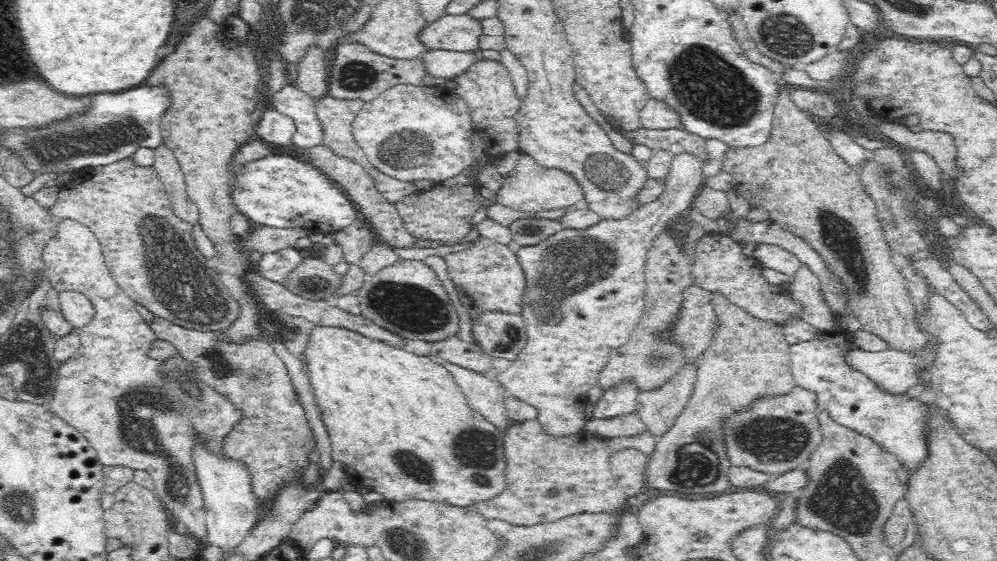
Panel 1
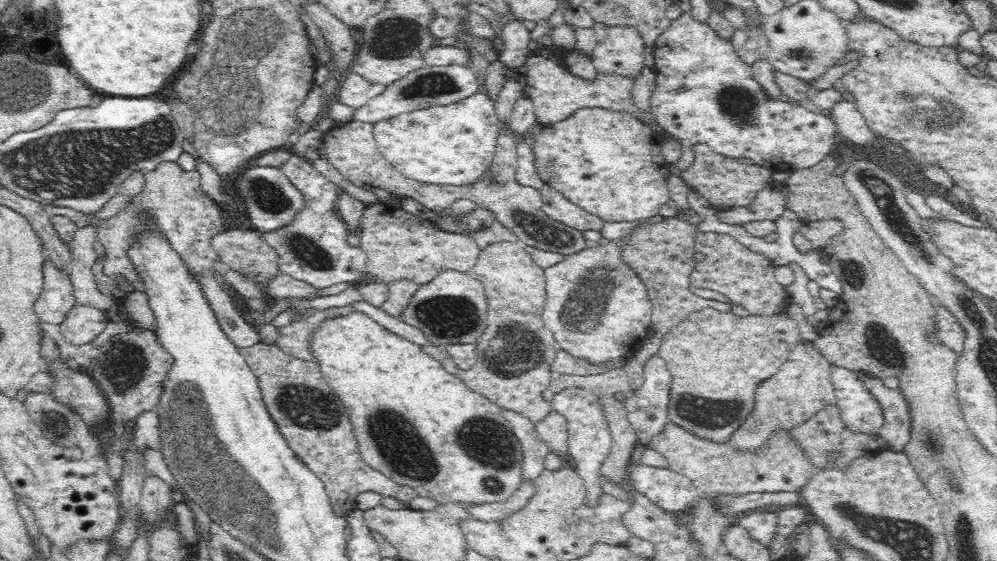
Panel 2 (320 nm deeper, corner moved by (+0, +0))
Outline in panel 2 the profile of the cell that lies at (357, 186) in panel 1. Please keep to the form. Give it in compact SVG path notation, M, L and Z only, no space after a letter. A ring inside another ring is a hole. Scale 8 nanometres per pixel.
M372 202L361 212L358 233L358 249L366 255L365 280L390 284L403 278L418 282L430 282L442 270L458 270L467 273L476 264L481 252L470 236L436 229L428 219L423 219L406 209L390 205L389 202Z

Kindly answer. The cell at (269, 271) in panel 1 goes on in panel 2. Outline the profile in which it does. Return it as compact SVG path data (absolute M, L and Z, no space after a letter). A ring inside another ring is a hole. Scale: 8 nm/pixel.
M293 154L282 164L281 169L290 182L306 195L306 206L288 226L262 232L262 238L278 254L280 272L323 289L334 282L364 281L366 255L348 243L347 237L351 233L345 229L337 206L340 194L344 194L343 190L316 171L312 162L305 157Z

